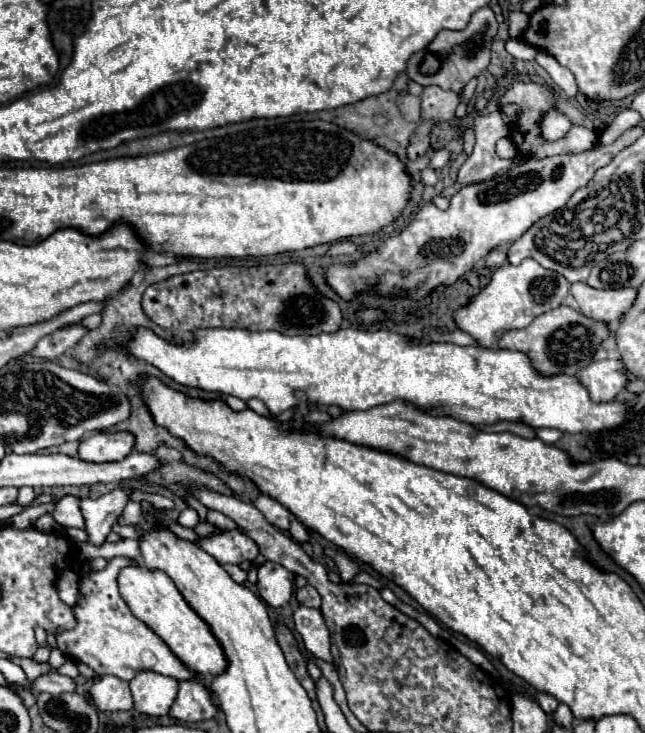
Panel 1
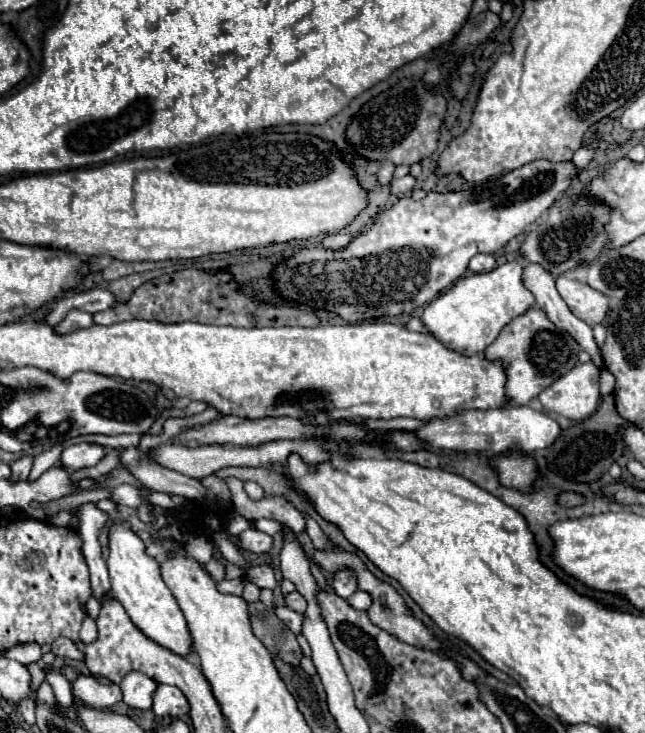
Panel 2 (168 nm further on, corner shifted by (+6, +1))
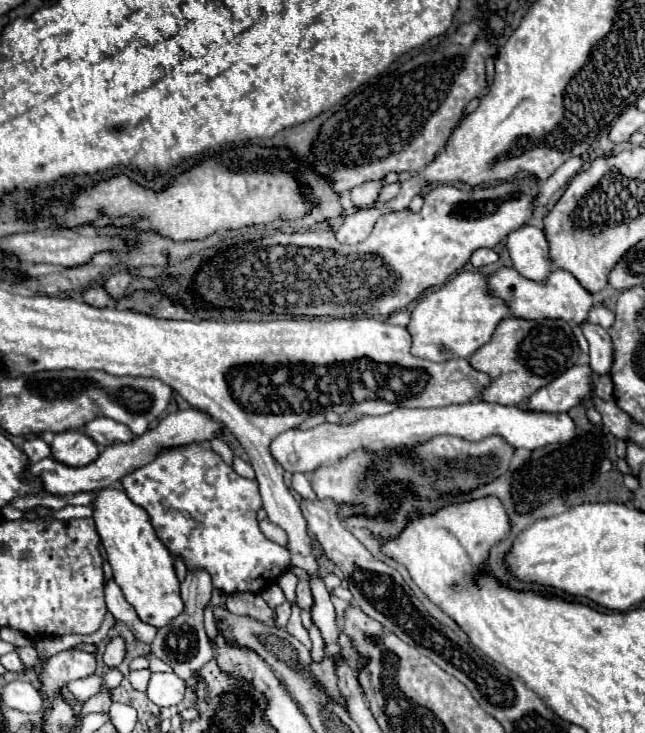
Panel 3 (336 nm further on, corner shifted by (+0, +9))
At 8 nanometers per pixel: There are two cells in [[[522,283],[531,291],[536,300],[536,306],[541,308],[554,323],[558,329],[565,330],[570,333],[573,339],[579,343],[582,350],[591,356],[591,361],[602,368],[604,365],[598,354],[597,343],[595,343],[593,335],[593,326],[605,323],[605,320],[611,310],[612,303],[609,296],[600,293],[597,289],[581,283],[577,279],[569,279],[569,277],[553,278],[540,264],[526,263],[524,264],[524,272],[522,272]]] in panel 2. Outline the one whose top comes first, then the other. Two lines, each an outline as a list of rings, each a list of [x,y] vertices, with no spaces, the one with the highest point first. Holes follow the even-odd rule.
[[[525,262],[522,283],[533,293],[536,306],[545,311],[549,320],[558,329],[570,333],[582,350],[591,356],[591,361],[602,368],[604,363],[598,354],[598,344],[595,343],[593,329],[588,323],[573,315],[565,300],[558,295],[556,278],[553,278],[553,275],[540,264]]]
[[[556,277],[558,295],[565,300],[569,310],[577,318],[585,321],[593,328],[605,323],[611,310],[612,303],[609,296],[600,293],[597,289],[569,277]]]

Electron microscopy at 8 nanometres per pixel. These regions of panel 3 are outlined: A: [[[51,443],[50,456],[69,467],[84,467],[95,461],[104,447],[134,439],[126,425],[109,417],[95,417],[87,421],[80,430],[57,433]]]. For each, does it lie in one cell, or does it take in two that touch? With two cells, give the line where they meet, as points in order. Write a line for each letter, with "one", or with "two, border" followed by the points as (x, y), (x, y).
A: two, border (80, 430), (91, 439), (100, 449)

